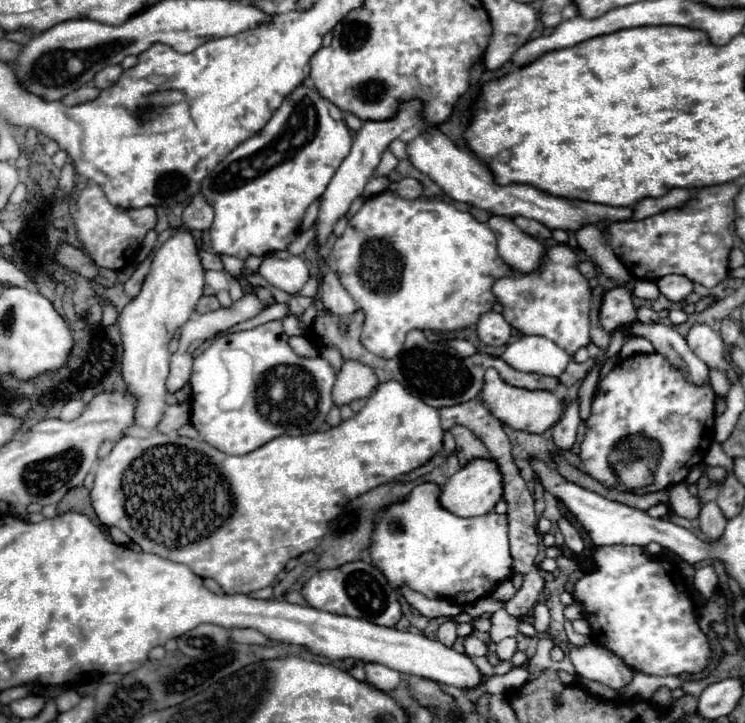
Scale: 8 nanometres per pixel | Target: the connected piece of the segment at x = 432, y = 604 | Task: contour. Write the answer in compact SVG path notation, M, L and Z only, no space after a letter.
M403 586L401 590L403 590L405 600L407 600L413 608L417 608L423 616L427 616L427 618L441 618L441 616L445 616L445 618L455 618L455 616L461 614L461 608L459 608L455 602L447 600L447 598L429 600L429 598L425 598L425 596L421 596L421 594L411 592L407 586Z

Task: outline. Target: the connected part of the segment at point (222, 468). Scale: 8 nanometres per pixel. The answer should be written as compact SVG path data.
M387 380L385 384L379 384L375 388L375 392L369 396L369 400L361 412L357 412L353 418L341 422L341 426L329 428L325 432L305 434L305 436L279 436L279 438L263 444L255 452L249 452L243 456L223 454L207 442L183 438L179 434L153 434L153 438L125 436L115 444L111 454L99 462L95 484L91 488L91 502L93 502L93 508L103 526L107 526L107 528L115 526L115 528L123 530L135 544L141 546L143 552L153 552L161 558L185 564L193 572L197 572L197 576L201 576L201 578L213 578L227 594L233 594L233 592L249 594L249 592L261 590L265 586L271 586L273 580L277 578L277 574L285 568L285 564L291 558L297 558L299 554L313 550L321 542L319 538L323 538L325 532L329 530L329 522L335 518L337 508L341 508L347 502L351 502L353 498L369 492L371 488L393 482L397 476L407 474L409 470L415 470L415 468L427 464L441 450L443 434L445 432L441 428L437 408L429 408L423 400L417 400L417 396L413 396L411 392L405 392L405 386L397 384L397 380Z

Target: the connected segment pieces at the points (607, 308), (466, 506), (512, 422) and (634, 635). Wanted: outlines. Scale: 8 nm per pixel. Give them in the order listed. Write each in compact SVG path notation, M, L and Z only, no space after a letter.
M609 288L603 294L599 324L607 334L617 332L617 328L625 328L625 324L633 324L637 320L637 306L631 298L631 288Z
M477 458L477 460L471 460L467 466L463 466L457 474L453 474L447 480L439 500L453 514L469 518L469 516L491 512L501 498L503 498L503 480L501 480L501 470L497 468L497 462L493 458Z
M489 368L485 374L481 400L497 420L511 426L513 430L523 430L523 432L531 432L531 434L547 432L563 414L563 404L561 404L561 400L557 400L557 396L553 392L549 392L549 390L523 390L517 386L509 386L497 376L495 368Z
M601 546L593 554L595 570L583 574L575 582L573 598L583 604L587 622L591 624L591 640L621 656L633 670L653 676L699 674L711 662L711 646L707 634L701 630L687 592L681 588L681 574L667 560L651 558L643 546Z

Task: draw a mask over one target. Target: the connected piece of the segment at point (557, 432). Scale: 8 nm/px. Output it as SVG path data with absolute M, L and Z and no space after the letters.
M575 400L571 406L567 406L563 418L551 430L553 442L555 442L559 452L571 450L571 446L575 444L577 426L579 426L579 408L577 408L577 400Z

